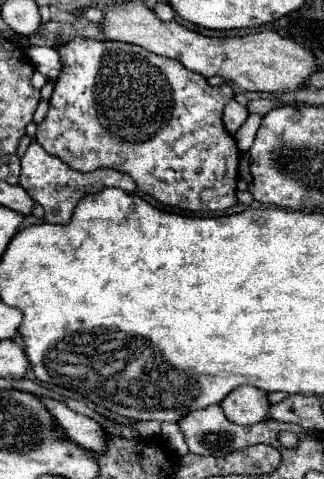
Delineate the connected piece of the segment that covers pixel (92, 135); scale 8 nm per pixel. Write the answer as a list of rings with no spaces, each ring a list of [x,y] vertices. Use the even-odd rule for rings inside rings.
[[[75,37],[69,43],[61,45],[59,49],[59,57],[61,57],[61,73],[55,81],[55,89],[49,101],[49,111],[47,117],[43,119],[43,123],[39,123],[37,127],[37,143],[51,155],[63,159],[67,165],[71,165],[73,169],[81,169],[81,171],[93,171],[93,169],[117,169],[123,171],[127,175],[133,177],[133,181],[137,183],[137,189],[141,193],[151,195],[155,201],[159,201],[165,207],[175,207],[181,211],[195,211],[195,213],[217,213],[217,211],[225,211],[229,207],[235,207],[237,201],[237,173],[239,173],[239,149],[235,139],[227,133],[227,129],[223,127],[223,109],[227,105],[227,101],[231,101],[235,97],[235,91],[229,83],[223,83],[219,87],[211,87],[205,77],[201,77],[199,73],[193,73],[189,69],[185,69],[179,61],[173,61],[169,57],[161,57],[155,53],[145,51],[143,47],[131,45],[131,43],[119,43],[119,41],[91,41],[91,39],[83,39],[83,37]]]

